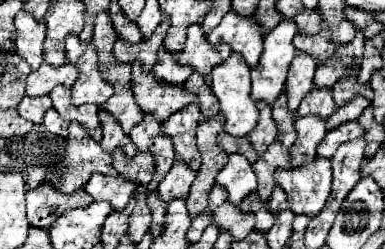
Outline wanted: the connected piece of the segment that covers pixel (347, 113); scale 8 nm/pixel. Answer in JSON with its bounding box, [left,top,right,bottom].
[325,97,369,131]

